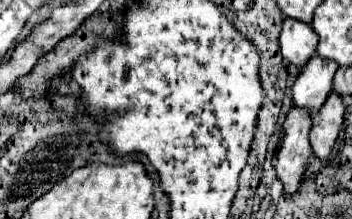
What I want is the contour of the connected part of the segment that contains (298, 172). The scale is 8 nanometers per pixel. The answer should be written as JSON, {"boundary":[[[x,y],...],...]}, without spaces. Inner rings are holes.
{"boundary":[[[293,108],[283,124],[283,136],[273,158],[273,168],[277,178],[283,182],[287,194],[297,194],[305,180],[305,170],[309,156],[313,154],[309,146],[311,114],[305,108]]]}

